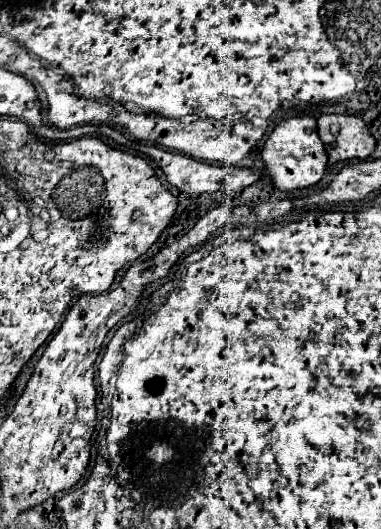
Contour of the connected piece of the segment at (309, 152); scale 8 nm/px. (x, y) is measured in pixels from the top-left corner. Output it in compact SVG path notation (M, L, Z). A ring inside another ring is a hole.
M297 116L283 120L267 138L261 160L267 166L267 174L271 178L271 184L277 190L295 190L295 188L307 188L321 180L327 168L327 148L317 136L317 122L313 116Z

